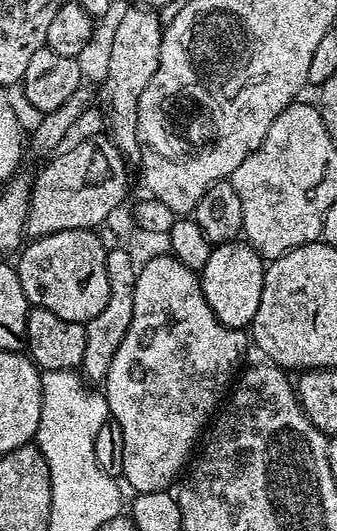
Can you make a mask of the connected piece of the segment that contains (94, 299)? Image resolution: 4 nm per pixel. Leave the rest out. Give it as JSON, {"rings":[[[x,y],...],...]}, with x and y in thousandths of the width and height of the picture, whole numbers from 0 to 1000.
{"rings":[[[279,431],[166,435],[139,446],[98,448],[89,463],[80,460],[50,478],[59,540],[71,540],[71,556],[92,576],[154,586],[154,593],[178,593],[178,601],[246,608],[309,586],[326,554],[315,501],[320,469],[303,463],[285,441]]]}

